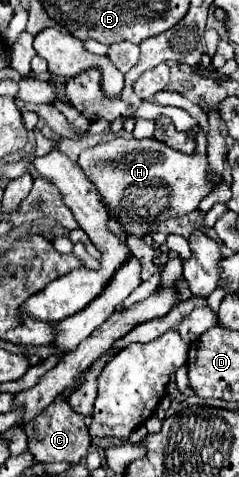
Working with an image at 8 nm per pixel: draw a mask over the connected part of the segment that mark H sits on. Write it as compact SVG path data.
M198 133L196 155L180 153L156 139L114 137L106 143L88 147L78 157L78 167L100 191L104 205L118 215L118 223L128 235L144 239L154 225L182 217L198 209L198 203L212 191L206 183L206 137Z

